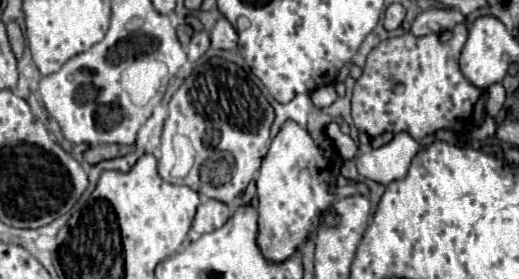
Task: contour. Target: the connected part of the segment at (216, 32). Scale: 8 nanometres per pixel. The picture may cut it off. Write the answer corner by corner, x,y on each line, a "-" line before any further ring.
221,16
211,30
211,46
223,48
223,50
237,48
237,30
229,24
229,20
225,16

